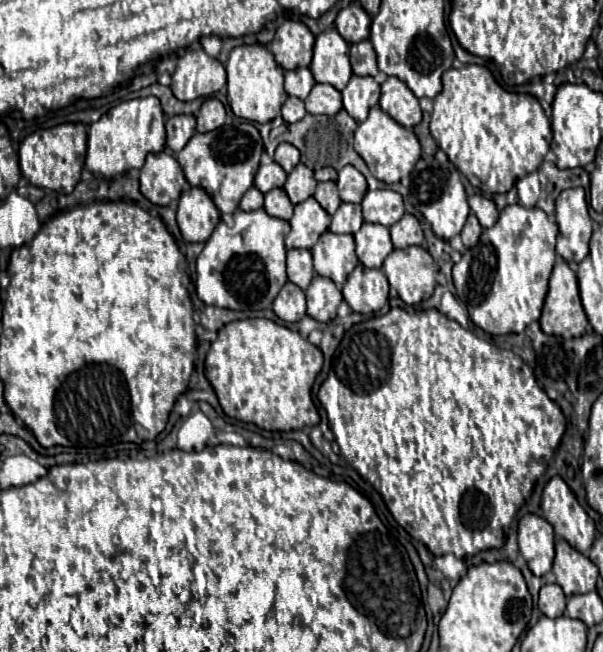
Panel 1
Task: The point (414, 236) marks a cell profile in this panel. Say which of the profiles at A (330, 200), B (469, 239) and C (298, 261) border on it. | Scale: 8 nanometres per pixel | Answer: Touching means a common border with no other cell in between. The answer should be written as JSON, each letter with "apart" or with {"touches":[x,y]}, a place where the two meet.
{"A":"apart","B":"apart","C":"apart"}

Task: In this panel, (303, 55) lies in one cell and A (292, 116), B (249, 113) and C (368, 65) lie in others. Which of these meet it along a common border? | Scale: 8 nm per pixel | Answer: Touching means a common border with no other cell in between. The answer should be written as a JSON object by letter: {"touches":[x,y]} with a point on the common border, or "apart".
{"A":"apart","B":{"touches":[275,59]},"C":"apart"}

